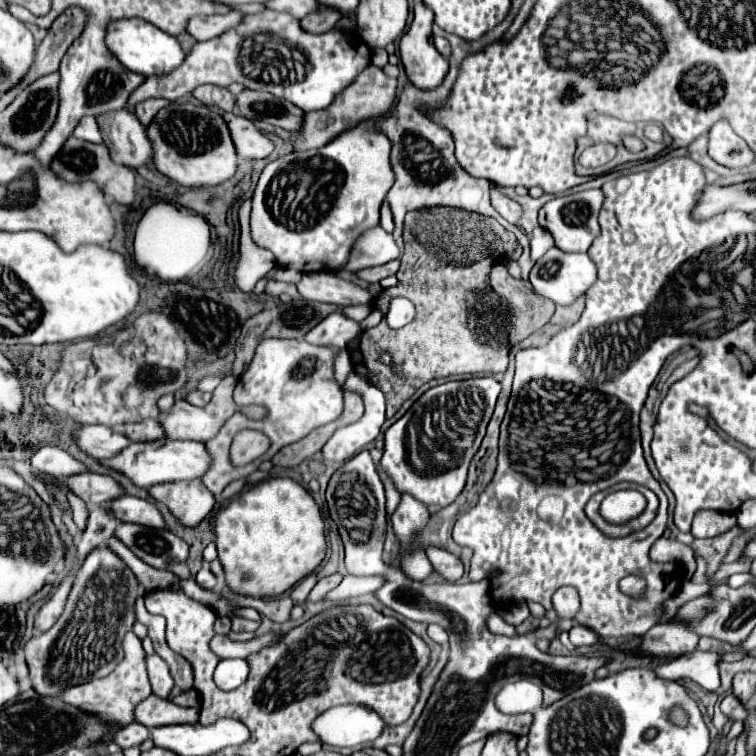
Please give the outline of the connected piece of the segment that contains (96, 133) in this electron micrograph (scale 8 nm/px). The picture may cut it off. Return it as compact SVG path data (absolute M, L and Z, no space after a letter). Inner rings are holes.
M84 116L84 118L78 122L78 126L74 128L74 136L80 138L80 140L96 142L96 144L102 142L102 134L100 134L100 128L98 128L94 116Z

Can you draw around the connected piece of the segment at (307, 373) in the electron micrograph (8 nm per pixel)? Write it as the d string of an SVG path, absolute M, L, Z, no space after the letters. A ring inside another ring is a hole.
M268 338L262 340L256 348L254 360L248 366L248 370L240 376L236 388L234 388L234 402L236 406L250 406L260 404L268 410L268 416L262 420L252 420L240 410L236 410L224 424L224 428L206 442L208 452L212 452L214 466L208 470L202 478L206 488L220 496L220 492L236 478L242 478L246 474L252 474L262 460L270 460L282 446L294 444L308 436L314 428L334 422L344 408L344 398L340 384L334 378L334 360L340 350L328 348L328 346L316 346L306 340L280 340L280 338ZM250 428L266 434L270 438L270 448L266 454L256 458L254 462L246 466L232 466L230 462L230 442L236 432Z

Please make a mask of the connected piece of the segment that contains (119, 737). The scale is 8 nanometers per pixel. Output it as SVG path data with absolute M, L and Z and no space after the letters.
M132 722L132 724L124 726L120 732L116 732L114 742L120 748L132 748L132 746L140 746L148 738L150 738L150 728L146 728L140 722Z

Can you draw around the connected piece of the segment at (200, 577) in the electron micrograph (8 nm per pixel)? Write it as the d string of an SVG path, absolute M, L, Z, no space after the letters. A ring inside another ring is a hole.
M206 566L196 574L196 582L198 582L202 588L206 588L206 590L214 590L214 588L216 588L216 578L214 578L214 574L210 572L210 568L206 568Z

